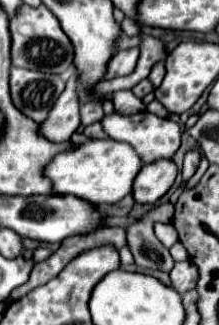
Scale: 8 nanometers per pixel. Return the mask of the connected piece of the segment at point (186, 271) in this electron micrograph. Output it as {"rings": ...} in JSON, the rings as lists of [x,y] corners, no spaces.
{"rings":[[[191,260],[185,262],[175,262],[175,268],[171,270],[171,286],[179,292],[185,294],[187,290],[195,288],[199,280],[199,270]]]}

